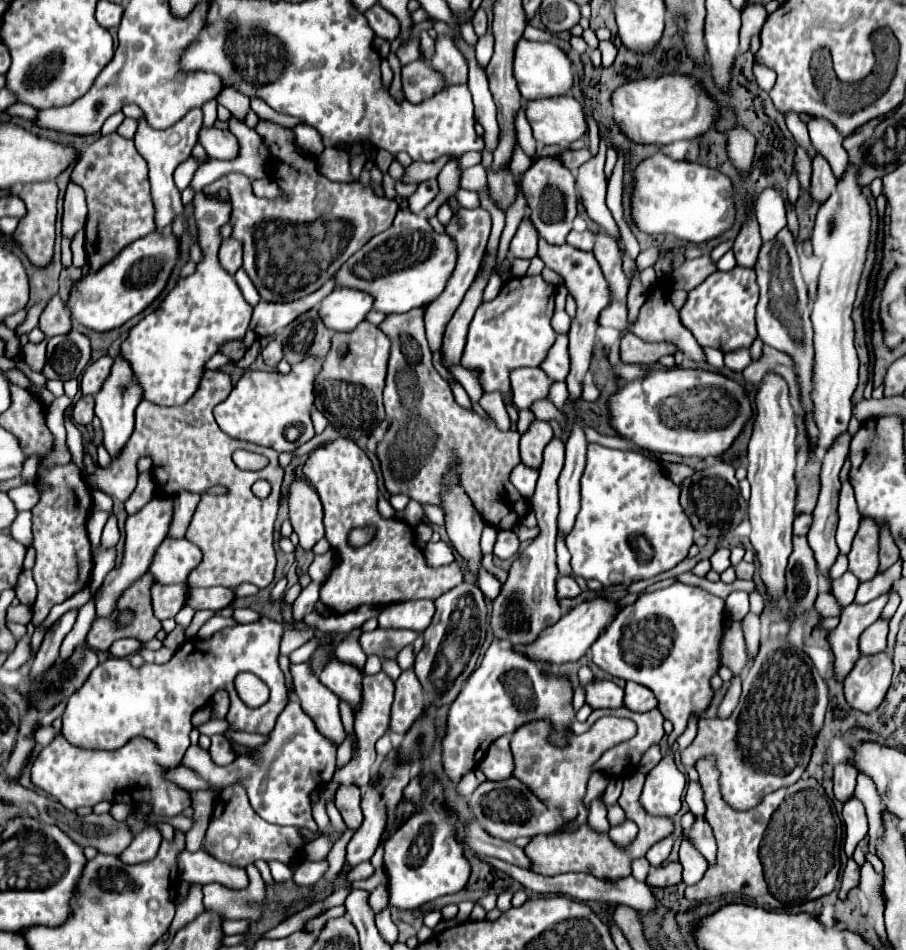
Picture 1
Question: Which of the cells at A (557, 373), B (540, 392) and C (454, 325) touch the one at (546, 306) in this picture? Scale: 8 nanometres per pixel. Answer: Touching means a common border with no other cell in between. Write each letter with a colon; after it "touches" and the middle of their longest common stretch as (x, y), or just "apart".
A: touches (548, 351)
B: touches (517, 368)
C: touches (467, 332)

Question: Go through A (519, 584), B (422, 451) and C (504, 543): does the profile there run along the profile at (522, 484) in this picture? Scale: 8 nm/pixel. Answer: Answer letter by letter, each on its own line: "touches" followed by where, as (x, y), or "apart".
A: touches (536, 483)
B: touches (514, 485)
C: apart

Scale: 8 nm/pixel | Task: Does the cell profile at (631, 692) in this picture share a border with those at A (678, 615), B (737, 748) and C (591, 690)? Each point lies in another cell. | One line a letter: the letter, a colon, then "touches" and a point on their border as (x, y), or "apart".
A: touches (644, 686)
B: apart
C: touches (623, 697)

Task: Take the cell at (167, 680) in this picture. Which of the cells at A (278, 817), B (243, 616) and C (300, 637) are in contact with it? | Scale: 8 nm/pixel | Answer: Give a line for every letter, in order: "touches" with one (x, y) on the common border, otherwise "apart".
A: touches (280, 714)
B: touches (249, 622)
C: touches (281, 639)

